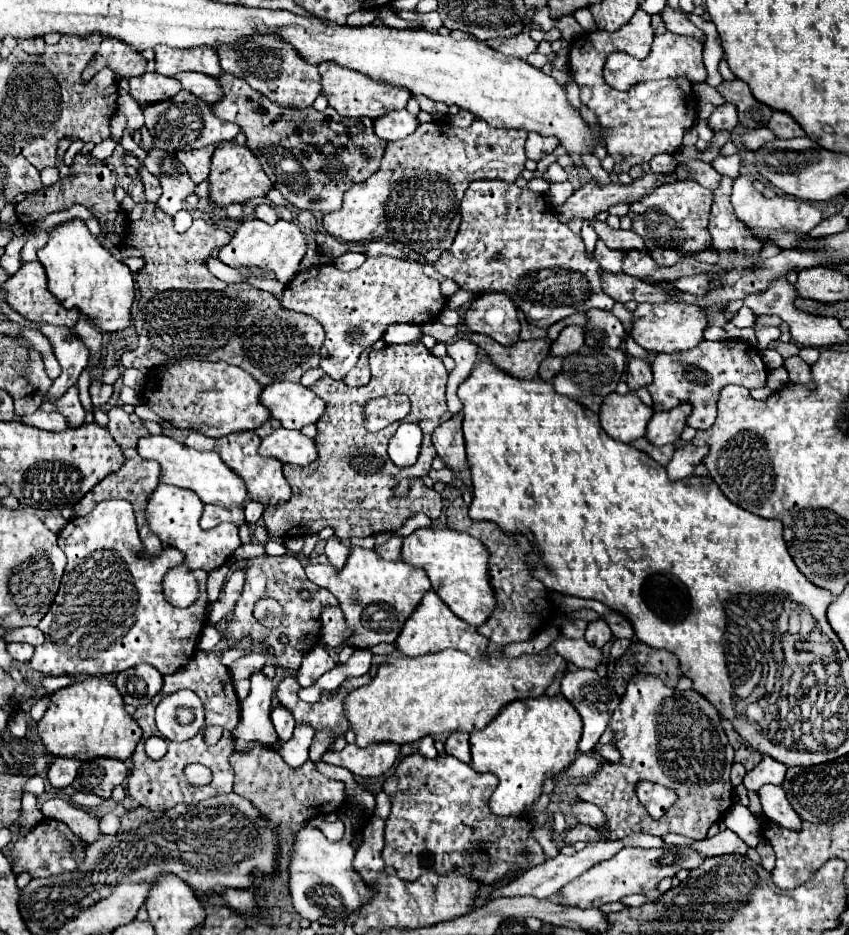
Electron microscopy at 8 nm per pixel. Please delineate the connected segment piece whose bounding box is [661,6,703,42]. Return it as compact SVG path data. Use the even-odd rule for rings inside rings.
M665 6L661 12L661 18L669 32L679 34L679 36L693 36L703 42L703 32L687 18L687 14L683 10L673 10L673 8Z

